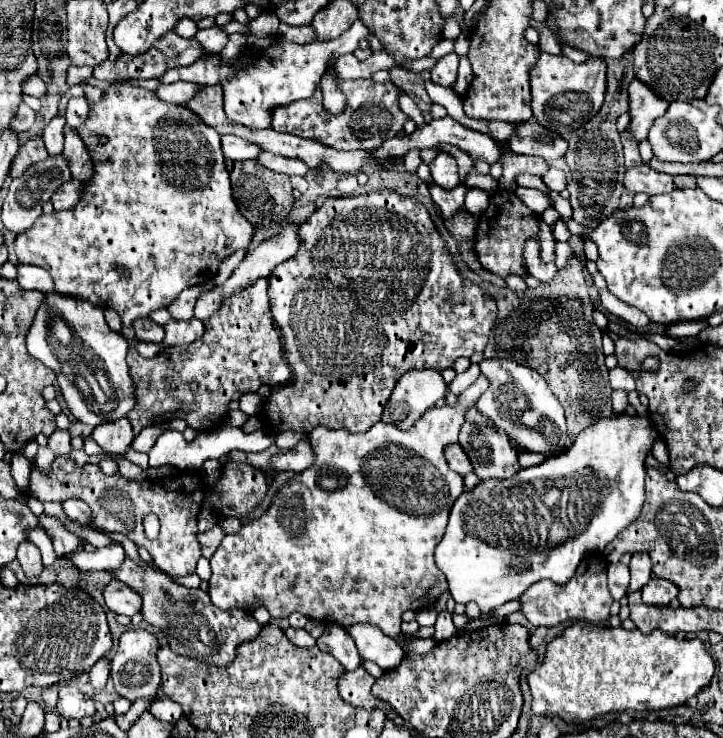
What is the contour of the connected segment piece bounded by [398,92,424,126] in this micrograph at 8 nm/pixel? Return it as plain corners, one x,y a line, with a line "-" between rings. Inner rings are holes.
400,92
400,96
398,96
398,104
400,104
402,112
404,112
408,118
412,118
418,126
424,122
424,116
422,116
420,108
416,106
416,102
414,102
406,92

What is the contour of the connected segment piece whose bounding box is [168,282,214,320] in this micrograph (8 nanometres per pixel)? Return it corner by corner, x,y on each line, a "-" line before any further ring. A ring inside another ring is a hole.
208,282
206,286
190,286
188,290
182,290
178,294
178,298
174,302
170,302
170,306
168,306
168,312
172,314
172,318
174,320
188,320
188,318
192,318
194,316
194,302
196,302
196,298
204,290
208,290
212,286
214,286
214,282

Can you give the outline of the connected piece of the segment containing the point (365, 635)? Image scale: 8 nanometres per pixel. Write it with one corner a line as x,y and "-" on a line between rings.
356,624
346,630
354,638
362,660
370,660
378,664
382,670
394,670
396,666
400,666
404,652
382,630
378,630
372,624

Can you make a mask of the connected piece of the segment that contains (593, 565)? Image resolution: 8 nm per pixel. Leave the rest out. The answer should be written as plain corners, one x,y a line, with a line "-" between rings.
600,554
588,556
584,560
574,578
566,584
554,584
548,580
536,582
536,586
530,586
520,598
522,602
522,612
534,626
556,626
560,622
590,622
590,624
600,624
610,616
610,606
612,606
612,596
606,588
606,560

